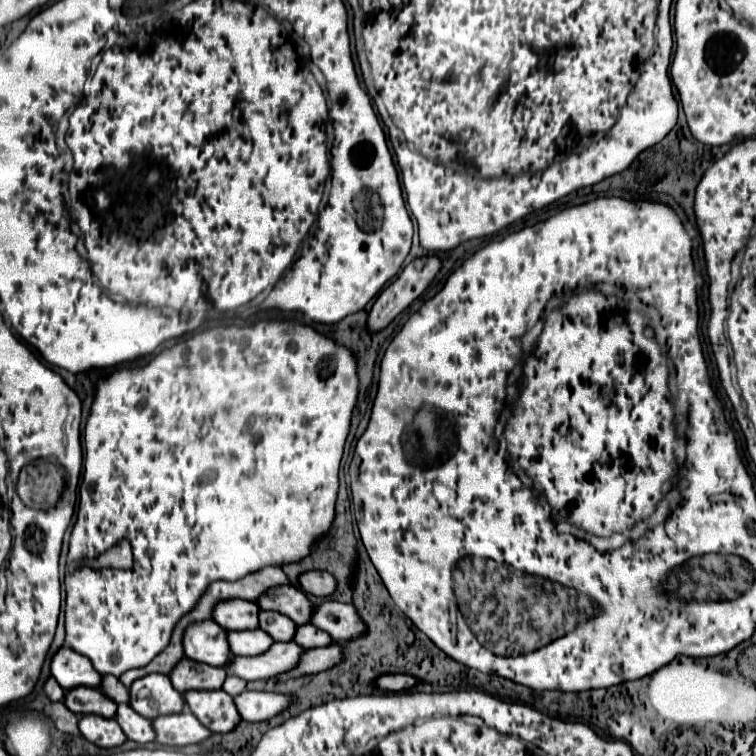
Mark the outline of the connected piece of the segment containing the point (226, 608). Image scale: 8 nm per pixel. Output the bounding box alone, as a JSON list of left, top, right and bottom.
[213,600,259,630]

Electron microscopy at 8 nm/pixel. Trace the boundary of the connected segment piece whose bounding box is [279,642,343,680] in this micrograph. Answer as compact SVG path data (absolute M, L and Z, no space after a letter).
M333 642L331 646L325 646L325 648L311 648L301 656L299 666L293 668L291 672L281 674L279 680L291 680L291 678L299 678L305 674L317 674L317 672L333 668L341 660L343 660L343 646L341 644Z

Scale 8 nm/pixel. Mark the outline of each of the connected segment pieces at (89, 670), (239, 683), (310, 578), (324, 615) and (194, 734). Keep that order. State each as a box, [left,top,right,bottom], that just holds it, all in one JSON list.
[[51,646,101,690],[223,674,247,696],[299,570,337,598],[311,602,367,642],[153,710,211,748]]

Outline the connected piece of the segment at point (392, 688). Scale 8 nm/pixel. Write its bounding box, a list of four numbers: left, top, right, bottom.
[377,674,419,692]

